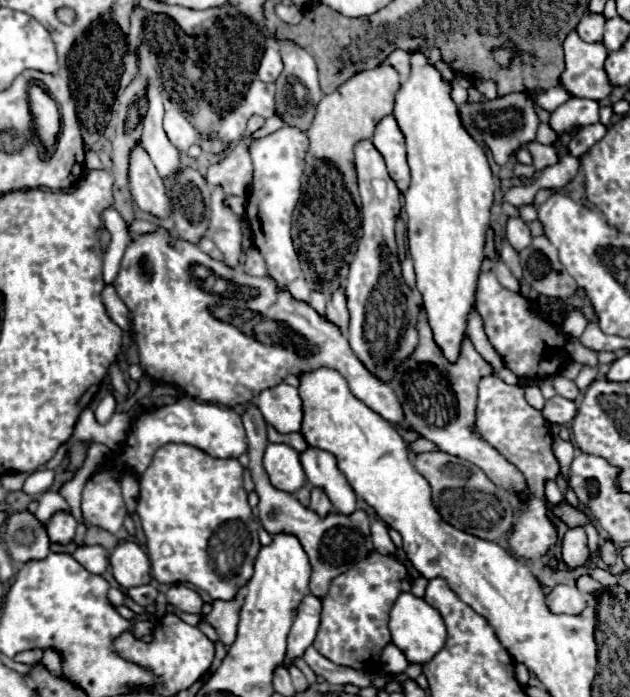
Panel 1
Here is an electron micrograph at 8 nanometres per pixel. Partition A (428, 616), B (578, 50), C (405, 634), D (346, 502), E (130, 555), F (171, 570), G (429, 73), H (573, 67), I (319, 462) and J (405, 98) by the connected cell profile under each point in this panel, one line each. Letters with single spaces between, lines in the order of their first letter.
A C
B H
D I
E
F
G J

